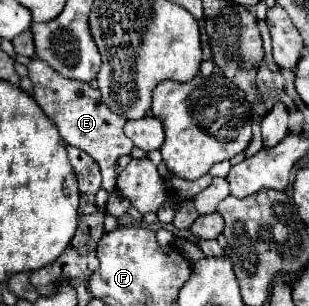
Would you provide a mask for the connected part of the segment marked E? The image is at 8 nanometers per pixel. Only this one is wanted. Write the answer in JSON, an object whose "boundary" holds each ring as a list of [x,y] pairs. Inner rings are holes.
{"boundary":[[[32,60],[28,64],[28,70],[30,70],[28,76],[34,84],[34,100],[38,102],[38,106],[56,124],[64,142],[84,150],[86,154],[90,154],[98,162],[100,174],[102,174],[102,186],[108,192],[114,192],[116,190],[114,164],[120,156],[130,154],[132,148],[134,148],[134,144],[122,132],[122,128],[126,124],[124,116],[112,112],[102,102],[102,96],[100,96],[98,90],[90,88],[88,84],[84,84],[80,80],[68,80],[68,78],[60,76],[44,60]]]}

